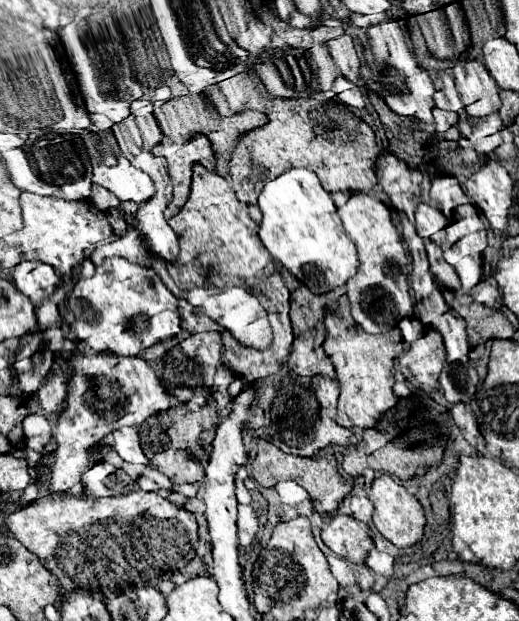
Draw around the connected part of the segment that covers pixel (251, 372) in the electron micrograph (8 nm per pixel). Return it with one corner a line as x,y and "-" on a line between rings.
194,164
192,174
192,190
188,202
182,210
170,218
170,226
178,232
180,254
176,260
178,270
178,284
180,288
228,288
228,286
242,286
250,294
254,294
264,310
270,316
274,342
268,350
256,352
250,348
224,348
222,340
222,364
232,368
242,380
252,384
258,378
272,376
280,370
280,366
288,360
292,348
292,334
288,310
290,310
290,292
282,282
282,276
276,272
276,264
264,244
258,238
258,226
248,216
244,204
236,198
230,182
218,176
216,172
206,170
200,164

